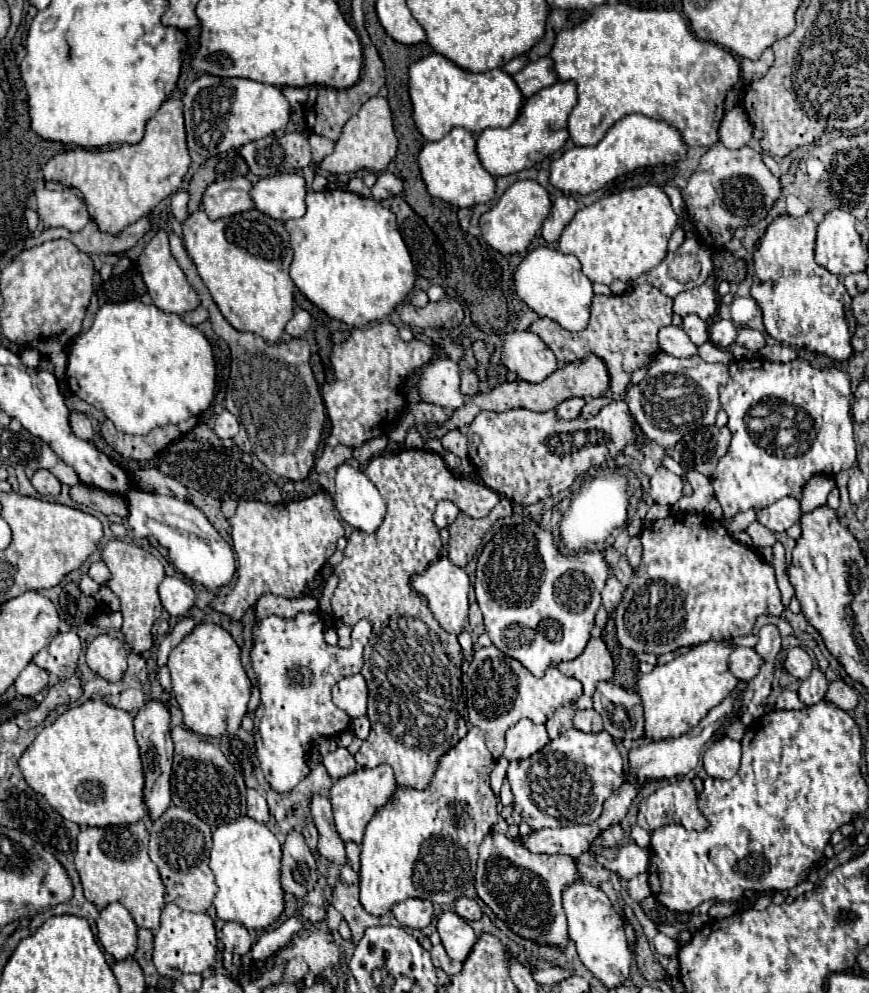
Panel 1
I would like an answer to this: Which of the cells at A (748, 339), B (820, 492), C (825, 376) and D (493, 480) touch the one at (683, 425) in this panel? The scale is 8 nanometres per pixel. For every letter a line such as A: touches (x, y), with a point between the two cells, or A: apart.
A: apart
B: apart
C: touches (722, 386)
D: touches (659, 445)

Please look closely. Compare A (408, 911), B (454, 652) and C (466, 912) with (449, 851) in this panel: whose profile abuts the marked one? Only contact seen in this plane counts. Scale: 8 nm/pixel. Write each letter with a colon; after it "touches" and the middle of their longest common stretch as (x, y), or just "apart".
A: touches (413, 897)
B: touches (434, 770)
C: touches (457, 899)

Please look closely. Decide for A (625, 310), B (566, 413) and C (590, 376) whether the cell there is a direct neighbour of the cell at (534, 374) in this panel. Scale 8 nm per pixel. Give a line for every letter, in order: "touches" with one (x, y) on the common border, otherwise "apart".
A: touches (546, 345)
B: apart
C: touches (541, 381)

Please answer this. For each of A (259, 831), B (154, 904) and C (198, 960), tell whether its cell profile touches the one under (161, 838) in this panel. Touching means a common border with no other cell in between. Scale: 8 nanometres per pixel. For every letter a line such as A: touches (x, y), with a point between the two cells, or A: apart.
A: touches (211, 869)
B: touches (155, 863)
C: touches (185, 909)

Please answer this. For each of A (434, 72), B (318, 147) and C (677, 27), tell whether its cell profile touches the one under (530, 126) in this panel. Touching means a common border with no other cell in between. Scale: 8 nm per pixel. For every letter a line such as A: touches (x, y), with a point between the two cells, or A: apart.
A: touches (503, 127)
B: apart
C: touches (574, 106)

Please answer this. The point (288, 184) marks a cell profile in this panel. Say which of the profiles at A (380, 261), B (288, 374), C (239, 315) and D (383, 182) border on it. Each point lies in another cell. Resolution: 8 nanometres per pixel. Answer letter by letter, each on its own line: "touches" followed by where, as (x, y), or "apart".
A: touches (305, 210)
B: apart
C: touches (268, 215)
D: apart

